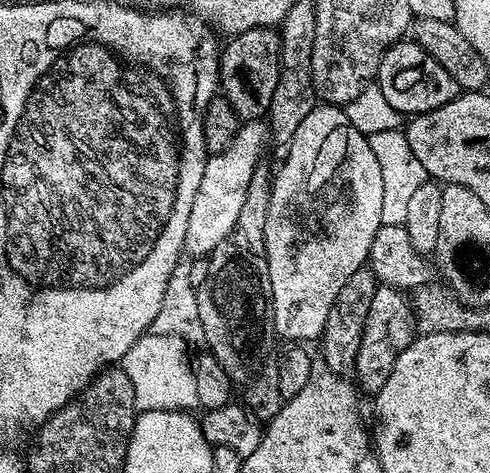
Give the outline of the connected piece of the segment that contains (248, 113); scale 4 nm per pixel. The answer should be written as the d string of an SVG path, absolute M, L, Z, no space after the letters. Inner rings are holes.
M255 28L231 37L220 56L218 88L241 121L267 117L280 73L280 33L276 28Z

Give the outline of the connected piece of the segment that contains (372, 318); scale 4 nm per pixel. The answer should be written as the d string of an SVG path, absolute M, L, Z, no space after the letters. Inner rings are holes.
M388 286L377 287L370 304L370 314L366 318L366 326L362 330L360 345L356 351L355 383L361 389L379 390L386 386L386 378L390 378L390 370L394 370L394 362L400 352L412 345L414 339L414 320L410 315L410 304L405 293L393 290Z

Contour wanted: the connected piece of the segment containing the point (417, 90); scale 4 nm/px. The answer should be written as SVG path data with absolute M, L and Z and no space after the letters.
M401 38L386 50L380 63L378 85L385 95L385 101L401 114L433 112L458 94L456 79L437 60L426 55L412 38Z

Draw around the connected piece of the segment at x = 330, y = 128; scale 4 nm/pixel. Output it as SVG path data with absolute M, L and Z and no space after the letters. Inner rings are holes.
M317 106L286 146L288 157L271 177L270 210L266 214L266 258L270 266L272 326L277 337L288 342L306 342L323 337L330 310L350 274L368 264L368 251L382 218L382 169L371 150L369 137L354 128L340 106Z

